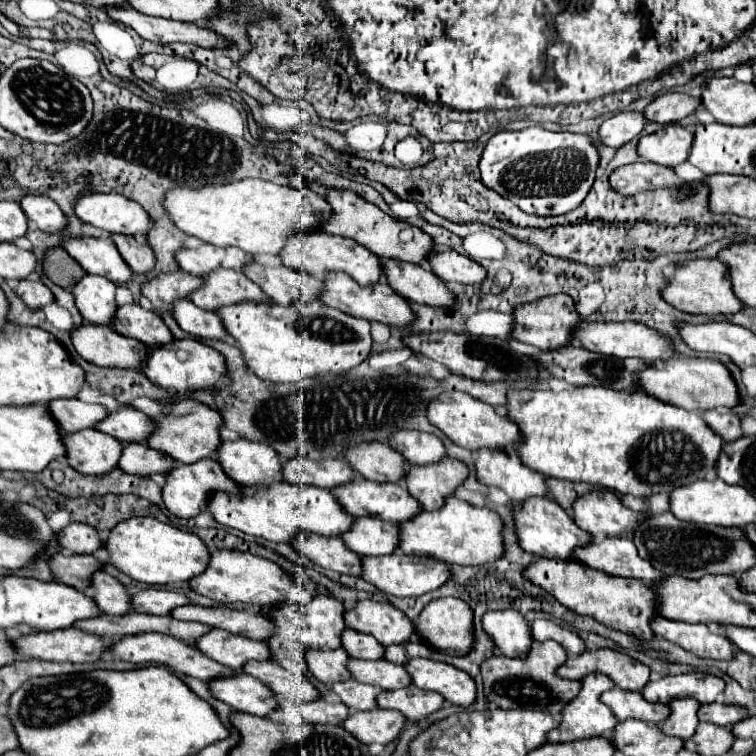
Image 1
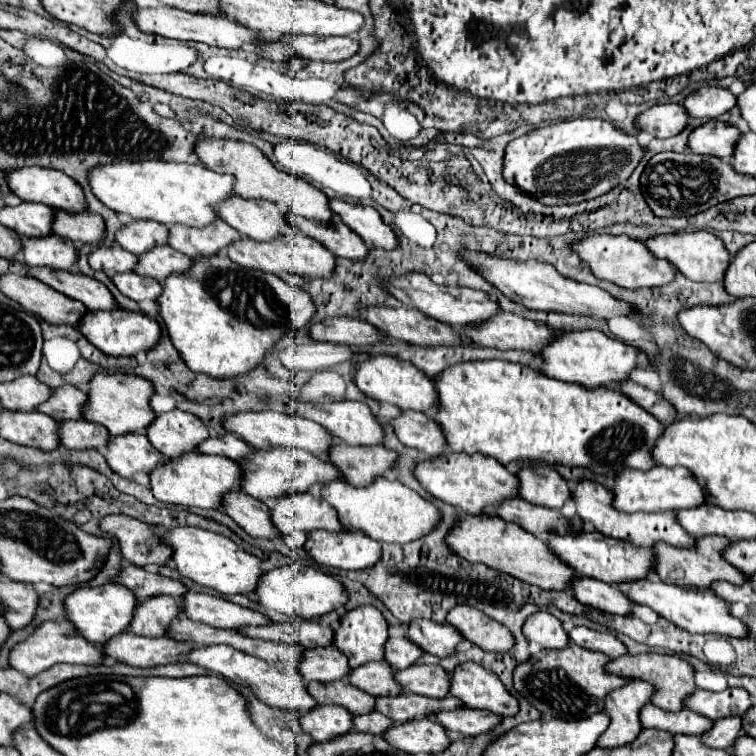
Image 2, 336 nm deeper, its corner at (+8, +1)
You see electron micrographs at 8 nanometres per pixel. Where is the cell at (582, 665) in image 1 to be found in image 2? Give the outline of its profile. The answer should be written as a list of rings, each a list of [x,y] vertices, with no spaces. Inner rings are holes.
[[[625,654],[619,656],[615,660],[609,660],[605,664],[605,672],[621,676],[621,678],[633,678],[633,680],[645,680],[649,682],[655,692],[651,696],[651,704],[663,708],[663,710],[681,710],[683,708],[683,698],[689,696],[695,690],[695,682],[693,682],[693,668],[689,666],[689,662],[685,662],[679,656],[669,656],[669,654]]]

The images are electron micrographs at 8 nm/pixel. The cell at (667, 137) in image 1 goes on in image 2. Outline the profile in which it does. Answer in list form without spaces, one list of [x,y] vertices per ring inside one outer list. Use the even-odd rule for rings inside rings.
[[[709,120],[703,126],[697,126],[687,138],[687,150],[693,154],[707,154],[717,158],[731,158],[733,140],[738,140],[742,132],[719,120]]]

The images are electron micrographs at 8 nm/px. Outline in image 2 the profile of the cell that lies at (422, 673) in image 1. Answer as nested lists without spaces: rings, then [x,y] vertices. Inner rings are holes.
[[[475,662],[461,664],[451,672],[449,694],[469,708],[489,710],[497,716],[513,716],[519,710],[517,700],[505,690],[501,680]]]

